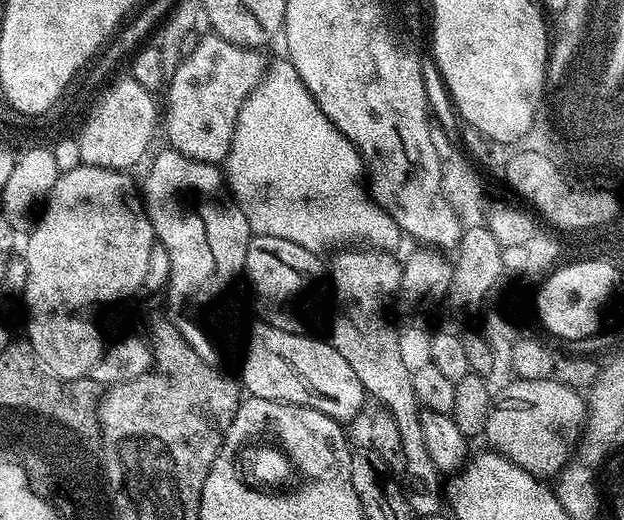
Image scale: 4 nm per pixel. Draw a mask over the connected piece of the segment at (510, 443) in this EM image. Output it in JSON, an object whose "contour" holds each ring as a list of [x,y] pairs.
{"contour":[[[517,378],[511,379],[511,384],[503,390],[502,393],[497,393],[496,399],[493,401],[490,413],[488,414],[488,422],[486,423],[486,430],[484,433],[484,440],[487,440],[489,447],[495,452],[499,452],[501,456],[507,456],[516,466],[523,468],[528,474],[539,478],[547,478],[546,476],[551,476],[551,478],[557,477],[561,473],[562,469],[570,463],[572,459],[572,453],[576,448],[576,441],[583,435],[584,425],[588,419],[588,404],[584,399],[583,393],[574,388],[570,388],[567,385],[560,383],[555,378],[548,380],[520,380]]]}

